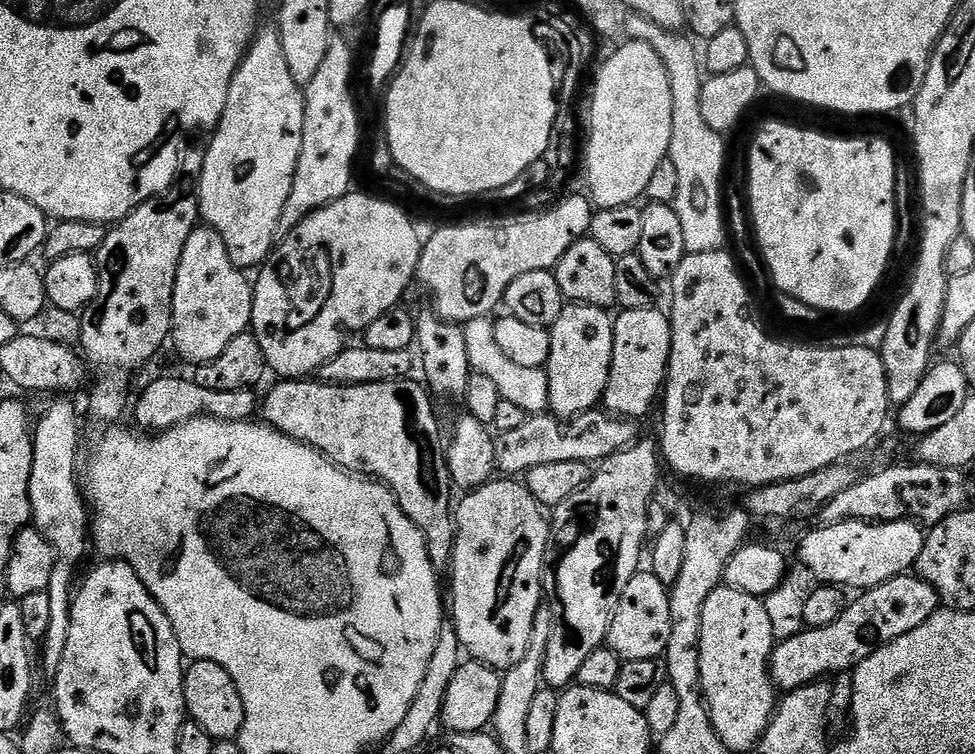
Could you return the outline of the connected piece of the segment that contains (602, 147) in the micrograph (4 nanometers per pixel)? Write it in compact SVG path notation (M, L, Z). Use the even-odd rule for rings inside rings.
M633 39L627 43L601 66L592 88L586 192L597 209L636 204L658 162L668 159L672 99L666 66L648 44Z

